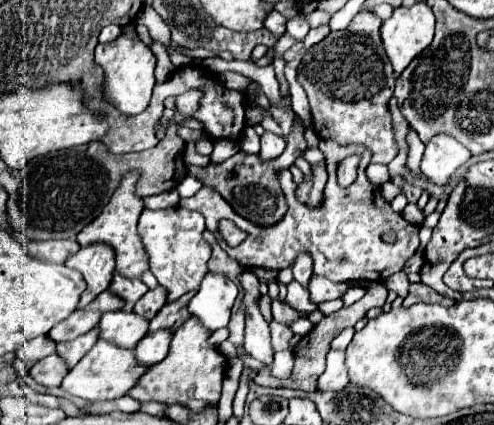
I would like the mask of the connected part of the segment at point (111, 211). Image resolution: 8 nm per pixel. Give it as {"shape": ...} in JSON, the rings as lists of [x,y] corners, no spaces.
{"shape":[[[128,171],[124,177],[122,177],[122,183],[120,187],[114,191],[110,203],[102,209],[102,213],[92,221],[88,223],[80,233],[78,233],[78,243],[82,247],[90,245],[90,243],[96,243],[96,241],[102,241],[102,243],[108,243],[114,247],[116,251],[116,271],[124,277],[140,277],[142,275],[142,265],[144,265],[144,271],[148,269],[148,257],[146,257],[146,251],[144,251],[144,245],[142,245],[142,239],[138,237],[138,231],[136,231],[136,223],[138,223],[138,217],[140,213],[144,211],[144,203],[142,199],[136,195],[134,187],[136,187],[136,181],[138,181],[138,171]]]}

